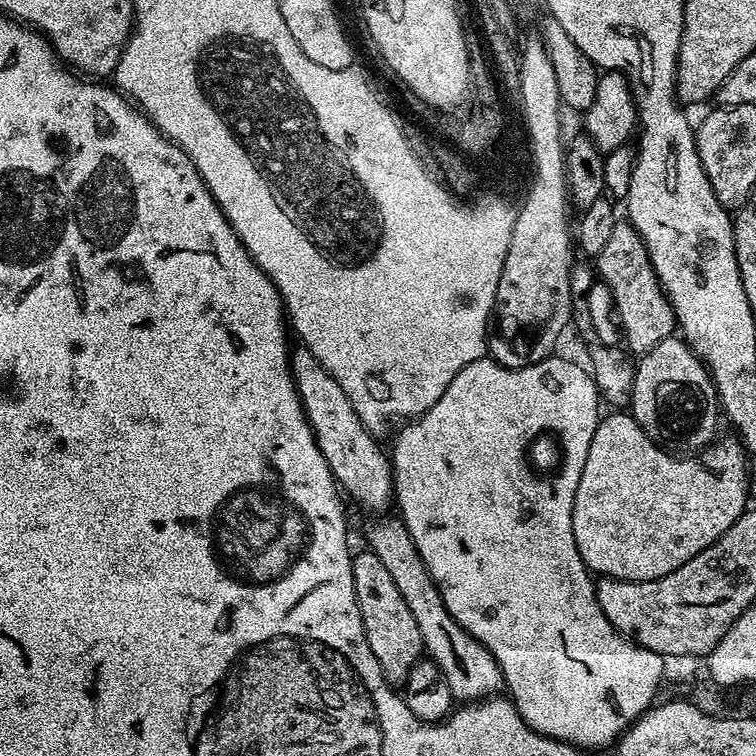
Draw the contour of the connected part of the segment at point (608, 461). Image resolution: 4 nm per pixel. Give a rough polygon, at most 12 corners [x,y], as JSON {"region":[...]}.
{"region":[[627,411],[594,430],[574,542],[657,580],[749,507],[736,438],[695,454]]}

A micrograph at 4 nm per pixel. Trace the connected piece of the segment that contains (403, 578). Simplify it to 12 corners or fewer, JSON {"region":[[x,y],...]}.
{"region":[[376,514],[367,547],[398,585],[453,701],[504,688],[498,662],[446,610],[403,520]]}

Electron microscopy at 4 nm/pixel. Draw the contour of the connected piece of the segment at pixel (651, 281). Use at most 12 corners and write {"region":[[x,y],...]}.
{"region":[[616,223],[594,264],[629,353],[677,331],[632,224]]}

